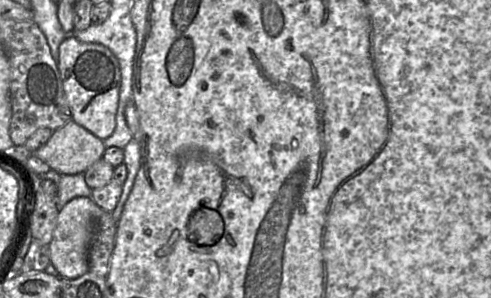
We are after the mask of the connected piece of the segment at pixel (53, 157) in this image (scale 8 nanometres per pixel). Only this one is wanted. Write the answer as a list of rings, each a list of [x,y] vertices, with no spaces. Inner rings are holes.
[[[70,121],[53,131],[48,142],[32,152],[60,175],[85,173],[105,152],[103,141]]]

